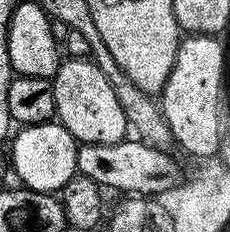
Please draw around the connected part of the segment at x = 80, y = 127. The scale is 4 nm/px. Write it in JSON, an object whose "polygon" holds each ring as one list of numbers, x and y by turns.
{"polygon":[[68,58,61,61,51,79,55,117,76,137,77,143,115,144,125,141,130,125,122,105,114,94,109,80,102,76,94,62,88,58]]}

